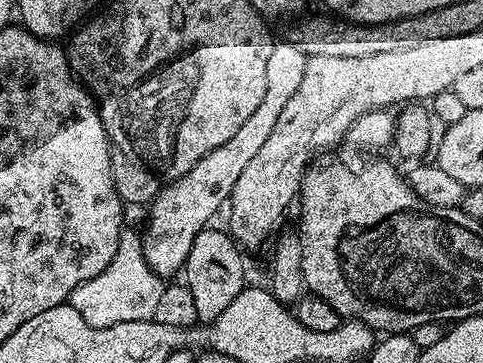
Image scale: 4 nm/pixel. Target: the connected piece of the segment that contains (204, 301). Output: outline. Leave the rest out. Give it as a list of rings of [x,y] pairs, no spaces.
[[[208,227],[200,231],[192,241],[191,251],[183,268],[185,286],[194,298],[195,311],[200,324],[213,323],[223,310],[231,305],[246,286],[245,265],[242,250],[226,230]]]

